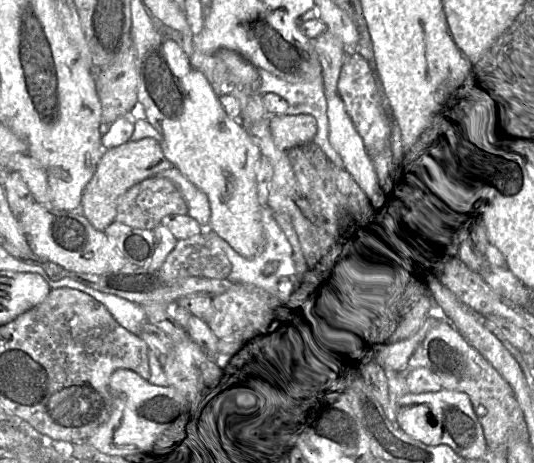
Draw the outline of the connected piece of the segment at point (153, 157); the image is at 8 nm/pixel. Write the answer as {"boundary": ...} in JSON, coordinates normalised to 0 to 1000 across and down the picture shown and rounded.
{"boundary":[[[266,298],[199,324],[170,391],[161,402],[152,430],[152,460],[176,492],[197,501],[217,473],[219,447],[227,425],[249,402],[273,387],[290,384],[316,363],[326,361],[305,330],[301,311],[288,298]]]}

